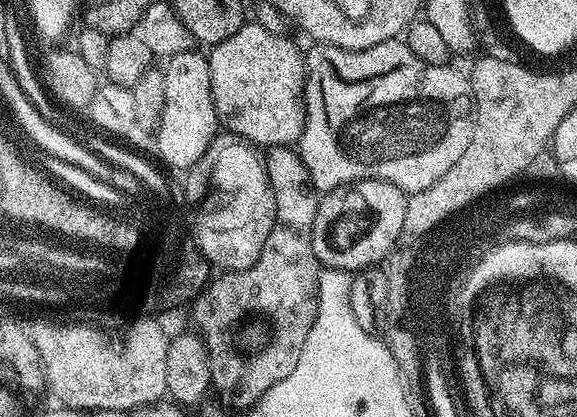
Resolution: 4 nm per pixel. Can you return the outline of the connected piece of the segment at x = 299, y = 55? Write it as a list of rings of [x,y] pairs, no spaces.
[[[245,22],[238,30],[238,34],[230,34],[230,38],[226,38],[226,42],[218,42],[211,45],[207,49],[208,65],[212,73],[210,74],[210,86],[212,87],[212,97],[214,98],[214,110],[216,111],[217,121],[221,125],[224,124],[229,133],[233,136],[240,136],[243,140],[247,140],[257,146],[263,146],[265,149],[277,148],[283,144],[292,146],[297,143],[304,129],[304,78],[306,75],[306,56],[296,45],[297,41],[290,36],[282,34],[274,34],[273,31],[266,30],[266,27],[257,22]]]

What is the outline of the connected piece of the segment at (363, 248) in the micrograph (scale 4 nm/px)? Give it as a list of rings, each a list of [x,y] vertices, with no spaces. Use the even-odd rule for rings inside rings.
[[[358,180],[327,193],[318,206],[312,241],[314,254],[325,269],[341,268],[347,274],[371,269],[387,261],[400,231],[405,231],[409,201],[397,184],[385,180]]]

